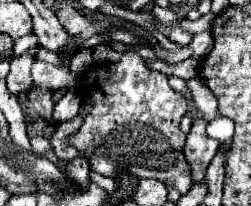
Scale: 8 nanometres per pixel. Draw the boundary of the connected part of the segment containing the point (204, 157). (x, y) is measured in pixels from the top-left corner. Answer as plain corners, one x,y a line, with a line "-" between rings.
196,119
192,123
192,129
190,129
186,145
184,145
184,155
192,169
192,183
204,181
206,169
208,169
210,161
214,159
218,147
220,147
220,143
206,135
206,121

